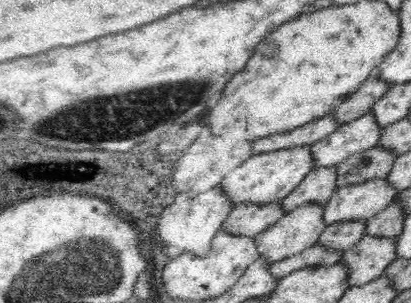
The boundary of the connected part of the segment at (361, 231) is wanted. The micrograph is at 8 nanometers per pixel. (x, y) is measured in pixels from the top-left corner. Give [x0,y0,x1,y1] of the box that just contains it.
[318,220,367,250]

